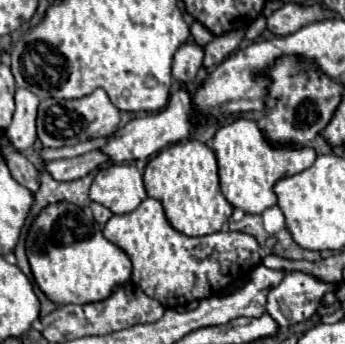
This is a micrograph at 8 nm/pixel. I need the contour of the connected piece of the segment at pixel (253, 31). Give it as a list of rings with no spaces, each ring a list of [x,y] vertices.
[[[259,16],[247,29],[245,38],[249,41],[255,41],[262,35],[262,32],[266,29],[266,18]]]

